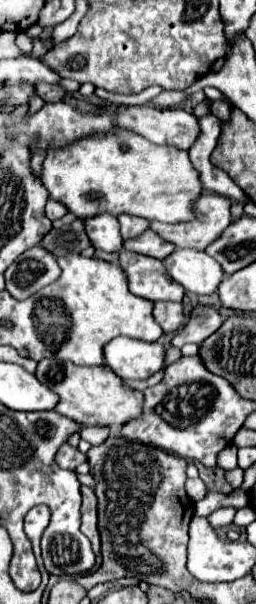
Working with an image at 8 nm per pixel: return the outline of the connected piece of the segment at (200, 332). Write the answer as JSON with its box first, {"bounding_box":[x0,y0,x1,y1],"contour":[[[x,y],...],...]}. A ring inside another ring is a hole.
{"bounding_box":[171,305,223,349],"contour":[[[197,305],[193,307],[183,329],[179,329],[179,333],[173,335],[171,345],[181,349],[187,343],[201,343],[211,333],[215,333],[221,327],[221,323],[223,323],[223,317],[213,305]]]}

